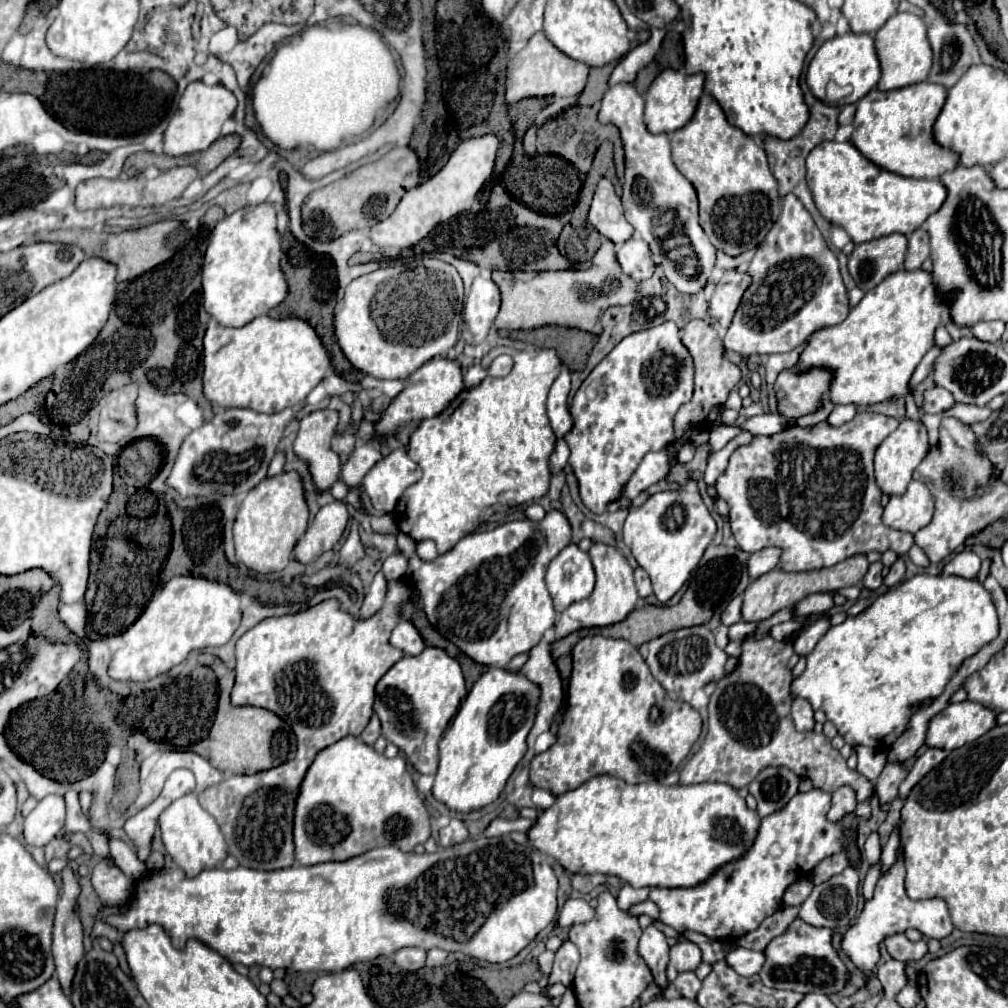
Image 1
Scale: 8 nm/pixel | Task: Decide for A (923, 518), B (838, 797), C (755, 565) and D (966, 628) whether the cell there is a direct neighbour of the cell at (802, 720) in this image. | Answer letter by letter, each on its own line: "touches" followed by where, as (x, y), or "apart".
A: apart
B: apart
C: apart
D: touches (807, 701)

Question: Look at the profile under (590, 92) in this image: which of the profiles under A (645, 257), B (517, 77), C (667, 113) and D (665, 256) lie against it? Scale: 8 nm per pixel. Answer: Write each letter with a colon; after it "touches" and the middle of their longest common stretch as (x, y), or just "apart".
A: apart
B: touches (585, 84)
C: apart
D: touches (603, 94)

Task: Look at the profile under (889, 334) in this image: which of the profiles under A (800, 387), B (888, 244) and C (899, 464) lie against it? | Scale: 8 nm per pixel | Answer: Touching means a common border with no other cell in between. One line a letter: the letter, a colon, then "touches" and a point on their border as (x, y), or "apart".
A: touches (817, 367)
B: touches (883, 280)
C: touches (912, 419)

